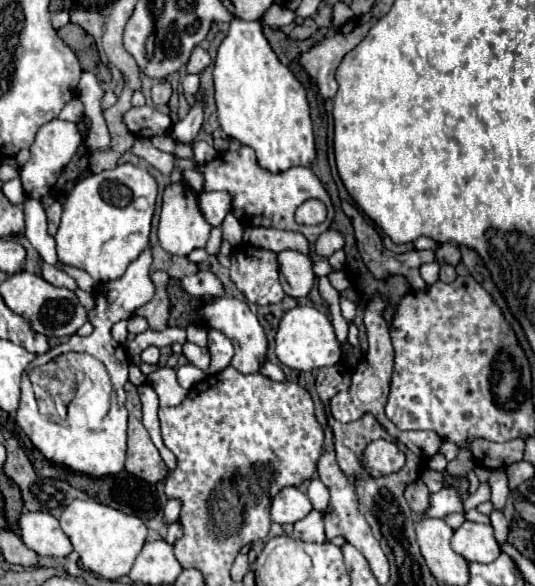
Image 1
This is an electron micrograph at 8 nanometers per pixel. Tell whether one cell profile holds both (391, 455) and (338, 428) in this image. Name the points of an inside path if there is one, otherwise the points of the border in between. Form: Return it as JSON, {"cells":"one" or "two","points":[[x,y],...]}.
{"cells":"two","points":[[361,469],[360,457],[368,443],[380,439],[385,439],[386,441],[393,440]]}

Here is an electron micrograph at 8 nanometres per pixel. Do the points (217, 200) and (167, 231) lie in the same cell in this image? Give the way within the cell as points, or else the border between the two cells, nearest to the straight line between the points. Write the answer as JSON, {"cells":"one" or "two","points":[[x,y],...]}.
{"cells":"two","points":[[199,192],[198,203],[200,211],[203,213],[206,221],[213,226]]}

